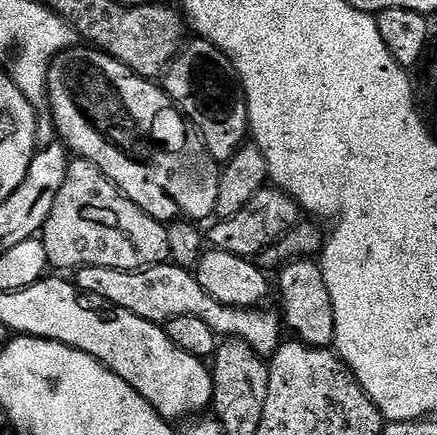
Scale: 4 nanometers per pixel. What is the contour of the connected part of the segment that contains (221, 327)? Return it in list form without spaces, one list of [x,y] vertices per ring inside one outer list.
[[[169,261],[160,263],[156,267],[145,267],[143,271],[119,271],[118,269],[106,269],[105,267],[81,267],[75,272],[74,282],[85,296],[92,297],[97,295],[100,299],[112,303],[113,308],[129,311],[138,317],[142,317],[151,323],[159,323],[161,325],[168,323],[174,317],[182,317],[189,315],[190,317],[202,317],[202,321],[206,321],[206,325],[210,325],[210,329],[216,331],[217,336],[227,337],[230,339],[240,339],[246,345],[253,347],[259,355],[270,357],[280,348],[282,342],[282,319],[279,314],[276,315],[272,311],[264,311],[260,307],[223,307],[218,301],[214,301],[214,297],[210,297],[210,293],[206,293],[206,289],[202,289],[202,285],[196,280],[195,274],[189,268],[178,267],[175,263]]]

